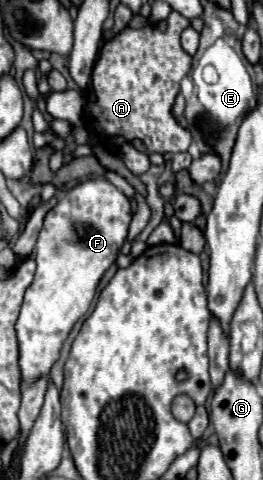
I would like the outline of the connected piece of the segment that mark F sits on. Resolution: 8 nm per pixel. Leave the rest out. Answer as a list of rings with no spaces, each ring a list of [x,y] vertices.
[[[90,179],[76,185],[46,215],[44,227],[36,243],[36,265],[38,265],[36,275],[24,295],[20,317],[16,321],[16,333],[20,343],[20,367],[24,381],[30,383],[40,375],[50,373],[50,367],[58,359],[60,347],[68,337],[72,325],[88,311],[102,275],[108,271],[110,265],[114,265],[120,247],[126,241],[130,219],[132,219],[130,199],[108,179]]]

